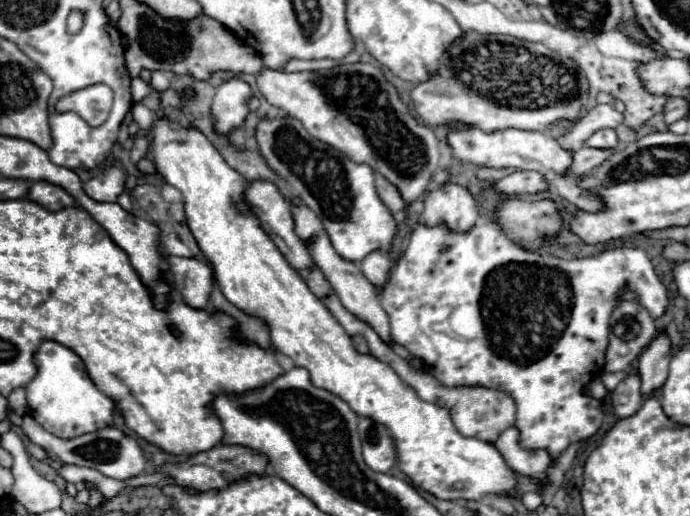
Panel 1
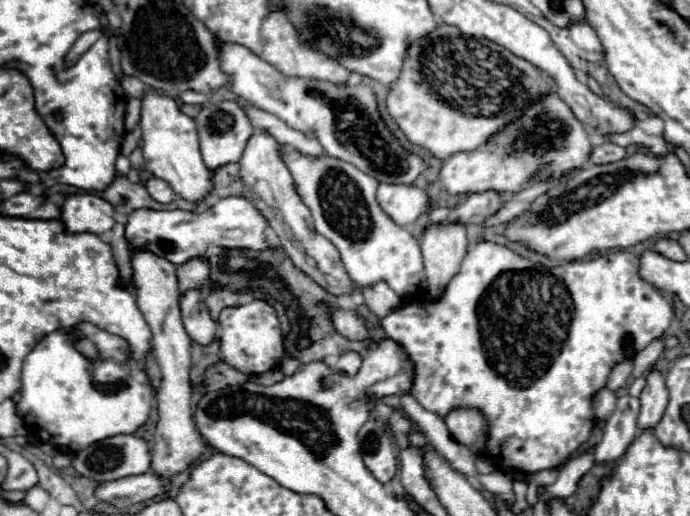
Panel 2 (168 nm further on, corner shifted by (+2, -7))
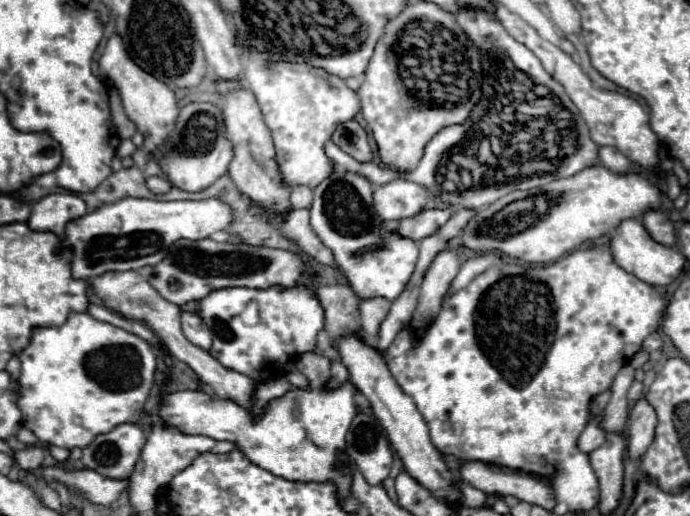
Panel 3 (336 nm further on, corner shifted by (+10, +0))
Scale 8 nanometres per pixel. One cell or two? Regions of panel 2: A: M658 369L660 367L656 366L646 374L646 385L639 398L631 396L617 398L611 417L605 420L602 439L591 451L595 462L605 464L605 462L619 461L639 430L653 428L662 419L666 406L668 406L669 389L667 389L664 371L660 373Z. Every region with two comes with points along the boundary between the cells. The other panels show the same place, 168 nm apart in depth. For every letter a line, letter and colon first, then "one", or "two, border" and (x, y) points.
A: two, border (639, 398), (639, 411), (636, 417), (636, 426), (639, 429)

